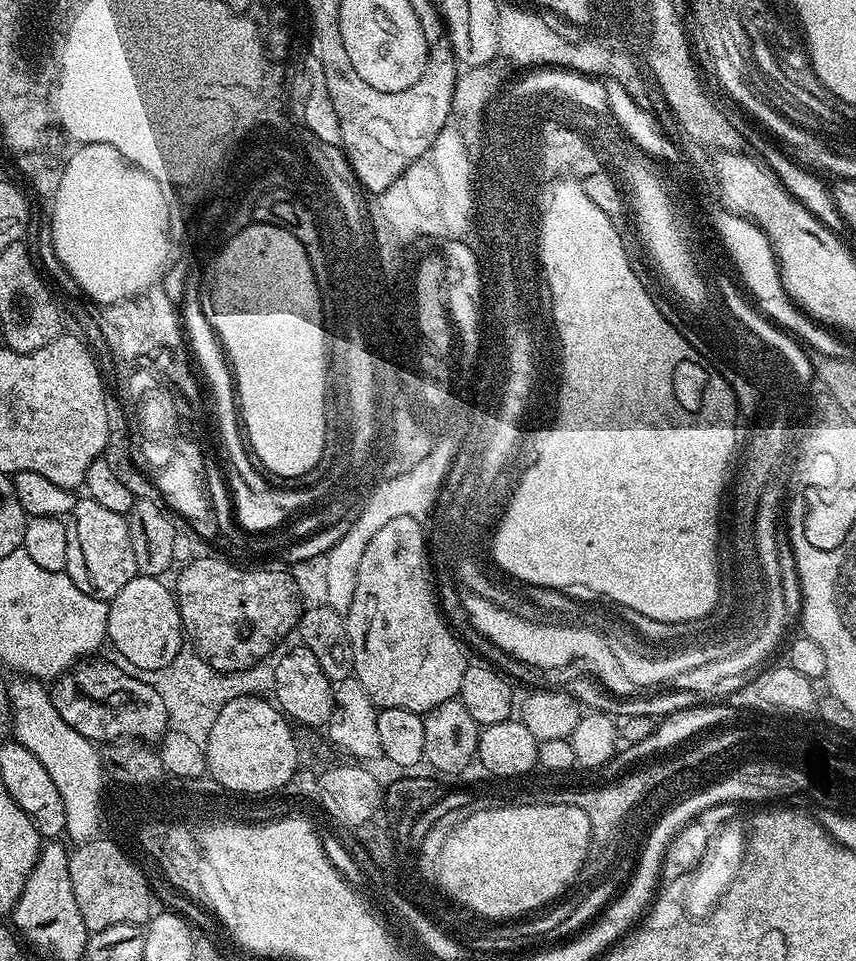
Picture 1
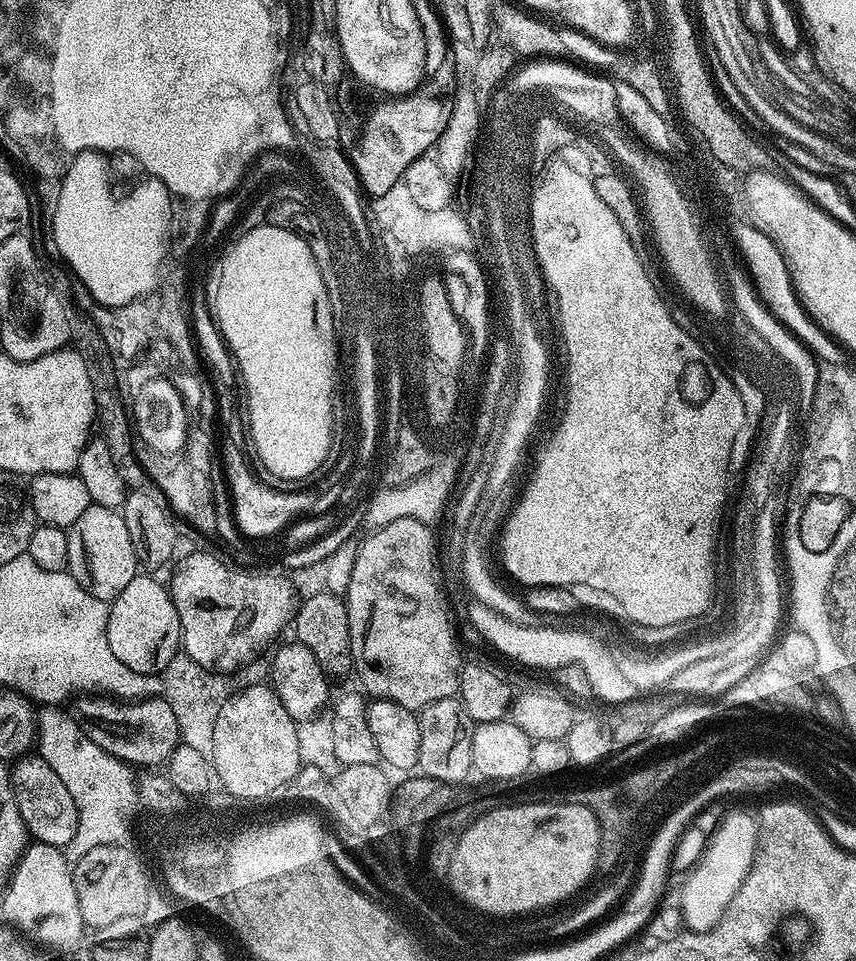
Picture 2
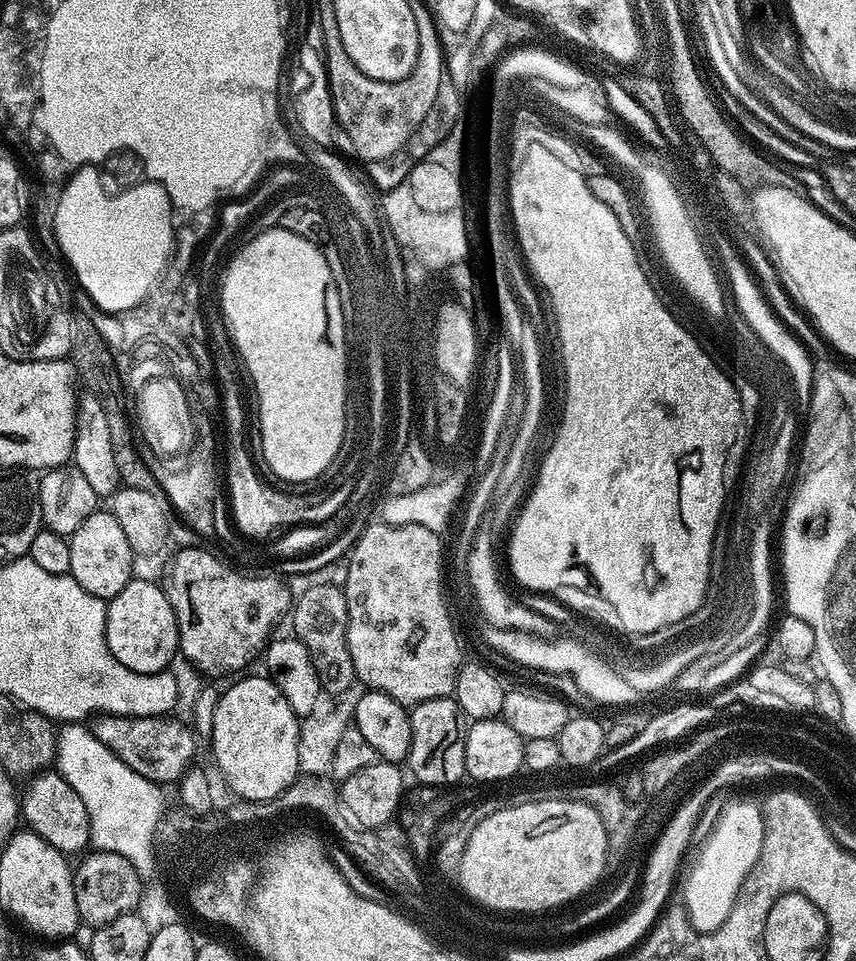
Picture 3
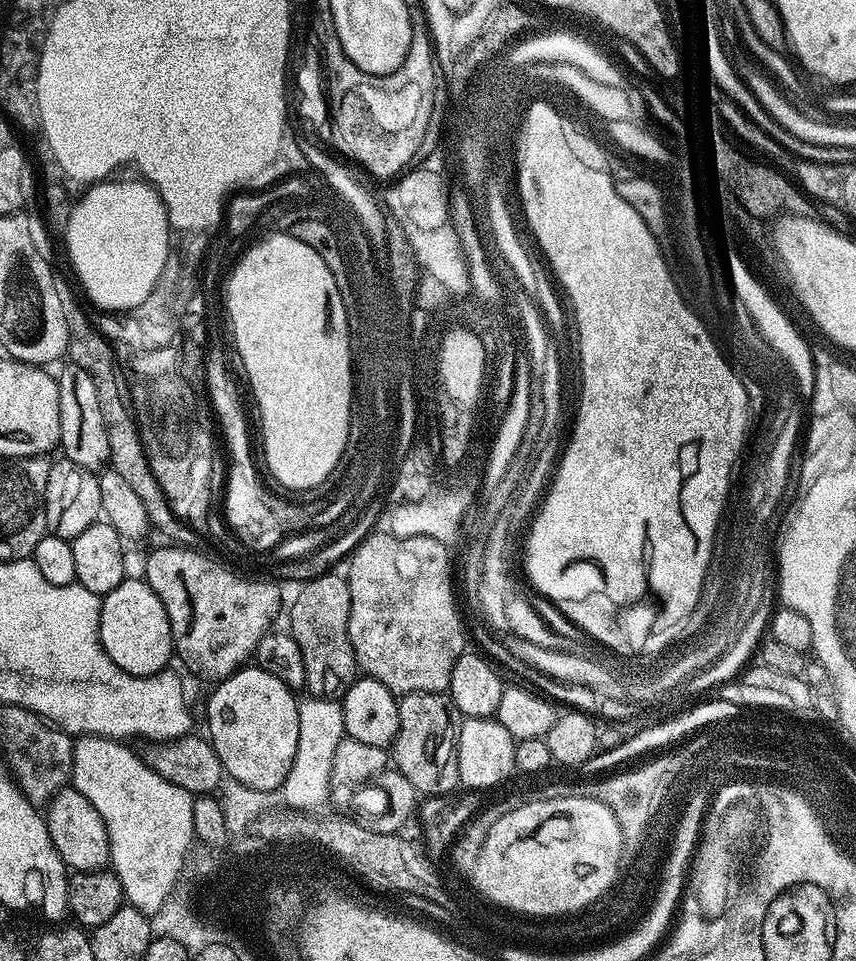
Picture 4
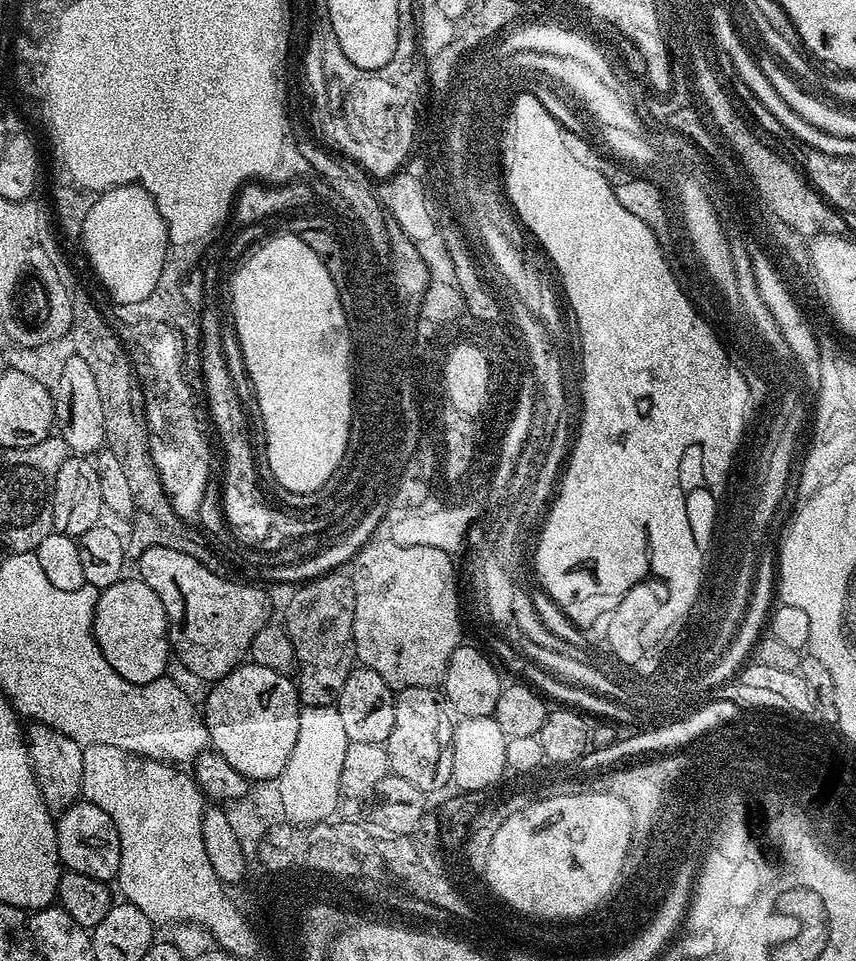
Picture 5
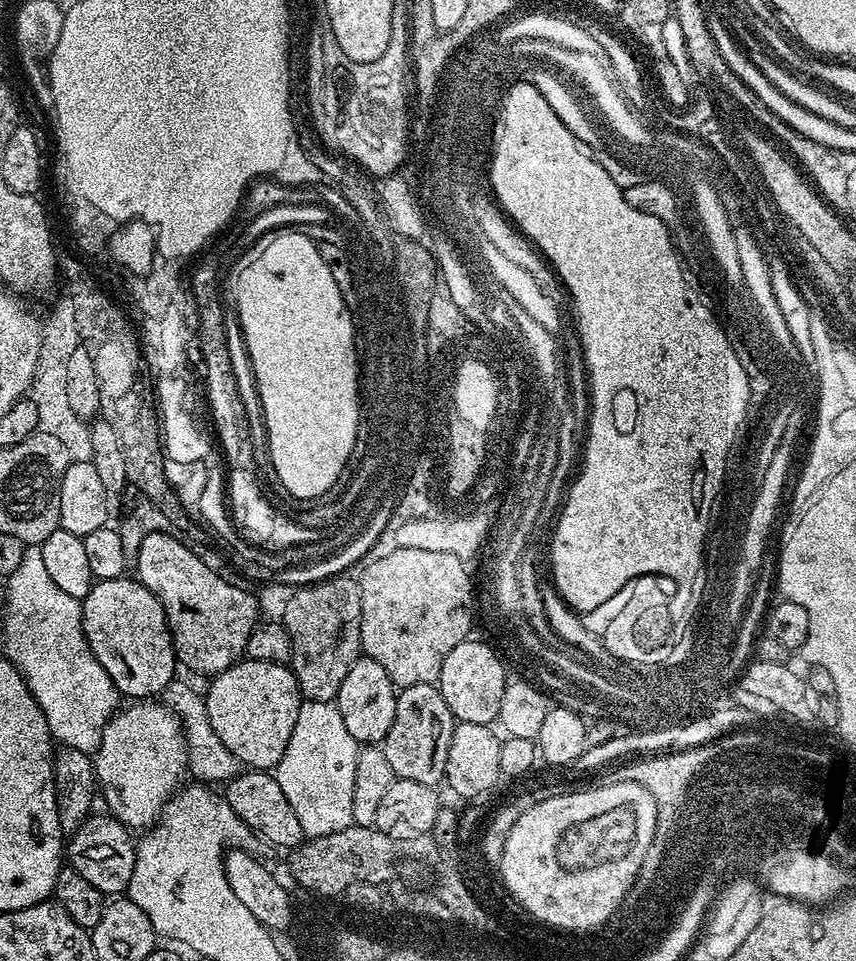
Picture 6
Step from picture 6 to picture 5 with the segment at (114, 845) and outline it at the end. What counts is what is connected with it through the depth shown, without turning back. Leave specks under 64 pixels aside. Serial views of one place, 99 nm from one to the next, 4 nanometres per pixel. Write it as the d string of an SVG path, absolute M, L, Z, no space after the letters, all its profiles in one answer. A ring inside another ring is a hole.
M83 798L71 804L67 810L59 813L56 820L56 845L60 863L67 871L86 874L86 878L95 880L115 881L120 865L120 843L118 830L106 810Z

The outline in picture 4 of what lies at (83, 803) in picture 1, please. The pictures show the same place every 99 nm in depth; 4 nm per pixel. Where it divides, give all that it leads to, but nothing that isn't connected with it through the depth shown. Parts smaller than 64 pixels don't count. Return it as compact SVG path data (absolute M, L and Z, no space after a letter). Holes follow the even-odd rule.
M82 736L72 745L72 779L71 787L77 788L102 814L102 822L108 835L108 855L111 871L120 879L125 901L140 912L153 910L160 895L163 895L164 883L174 874L181 851L188 852L194 844L192 823L194 810L193 793L182 786L174 786L174 782L166 782L154 770L150 770L139 755L136 756L127 748L127 743L113 740L107 736Z

